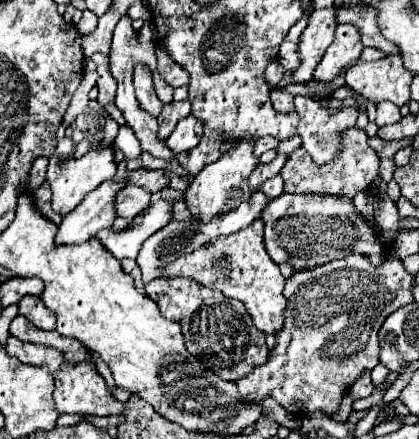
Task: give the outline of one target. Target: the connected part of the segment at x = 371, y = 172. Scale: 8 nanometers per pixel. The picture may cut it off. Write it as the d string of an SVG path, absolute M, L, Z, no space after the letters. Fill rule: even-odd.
M352 126L344 130L340 136L340 154L328 162L318 166L312 162L310 154L304 148L298 148L296 152L290 154L290 160L282 168L280 176L284 178L284 192L288 194L330 194L330 196L344 196L344 198L354 198L360 190L368 190L372 182L378 178L378 164L380 158L376 152L368 146L368 136L364 130Z

